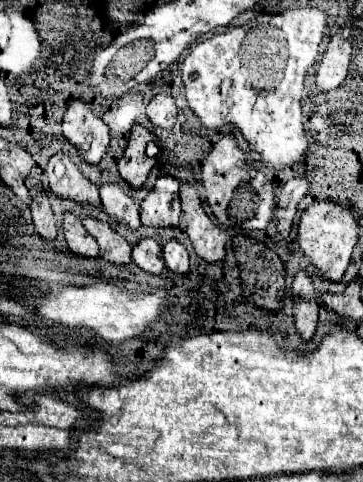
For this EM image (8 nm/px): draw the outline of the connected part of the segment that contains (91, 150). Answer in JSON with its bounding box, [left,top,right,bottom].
[62,100,108,164]

